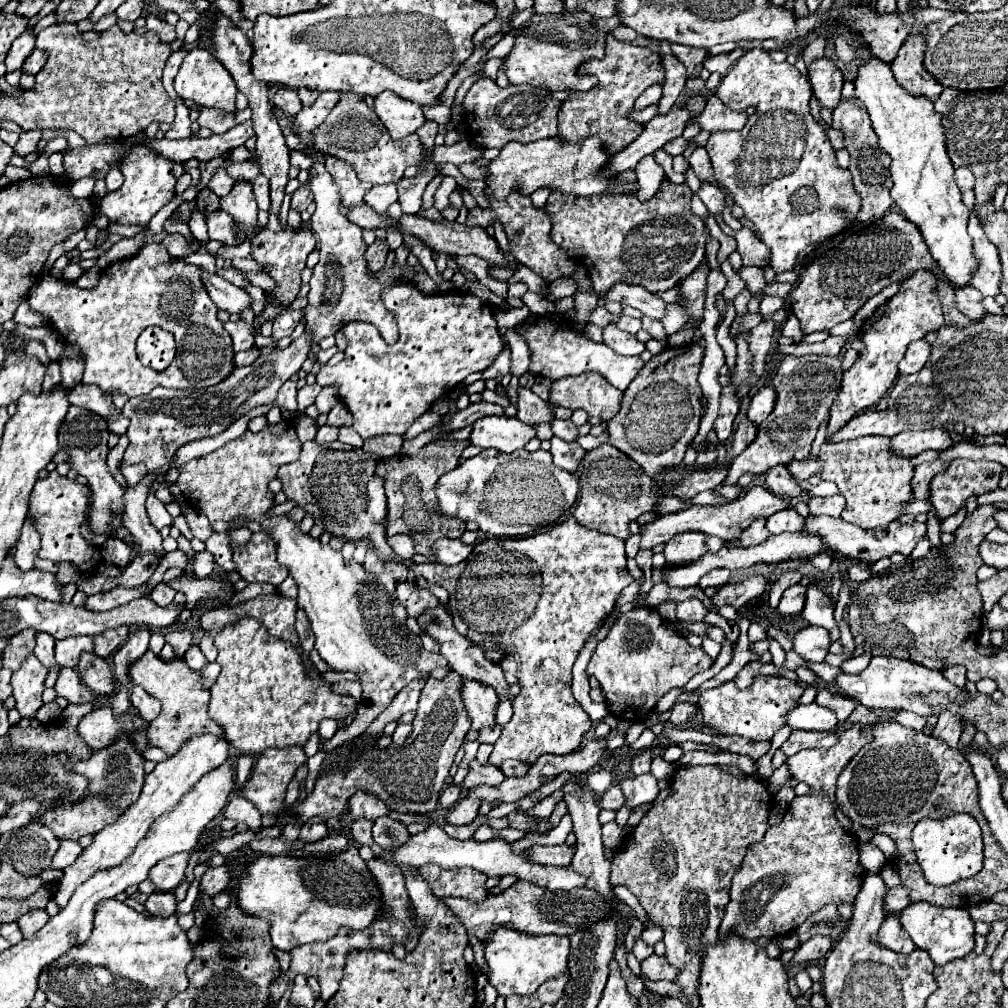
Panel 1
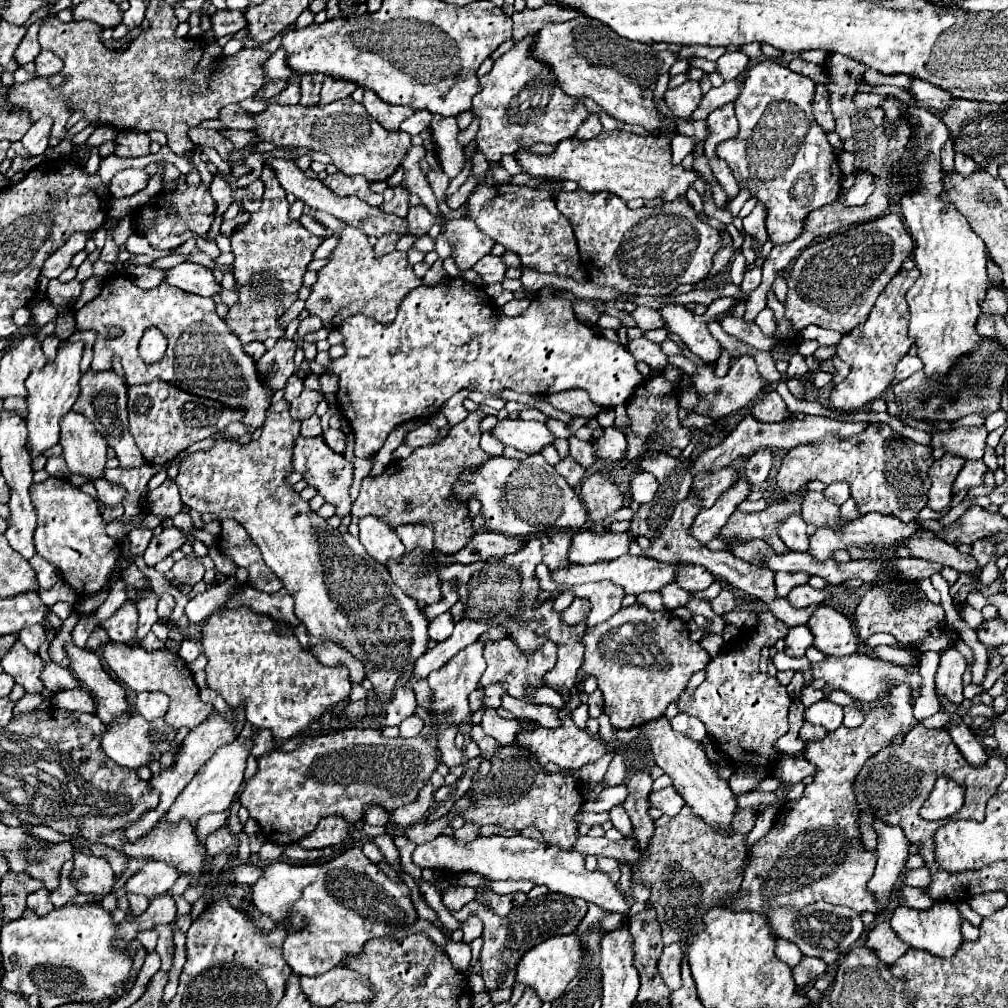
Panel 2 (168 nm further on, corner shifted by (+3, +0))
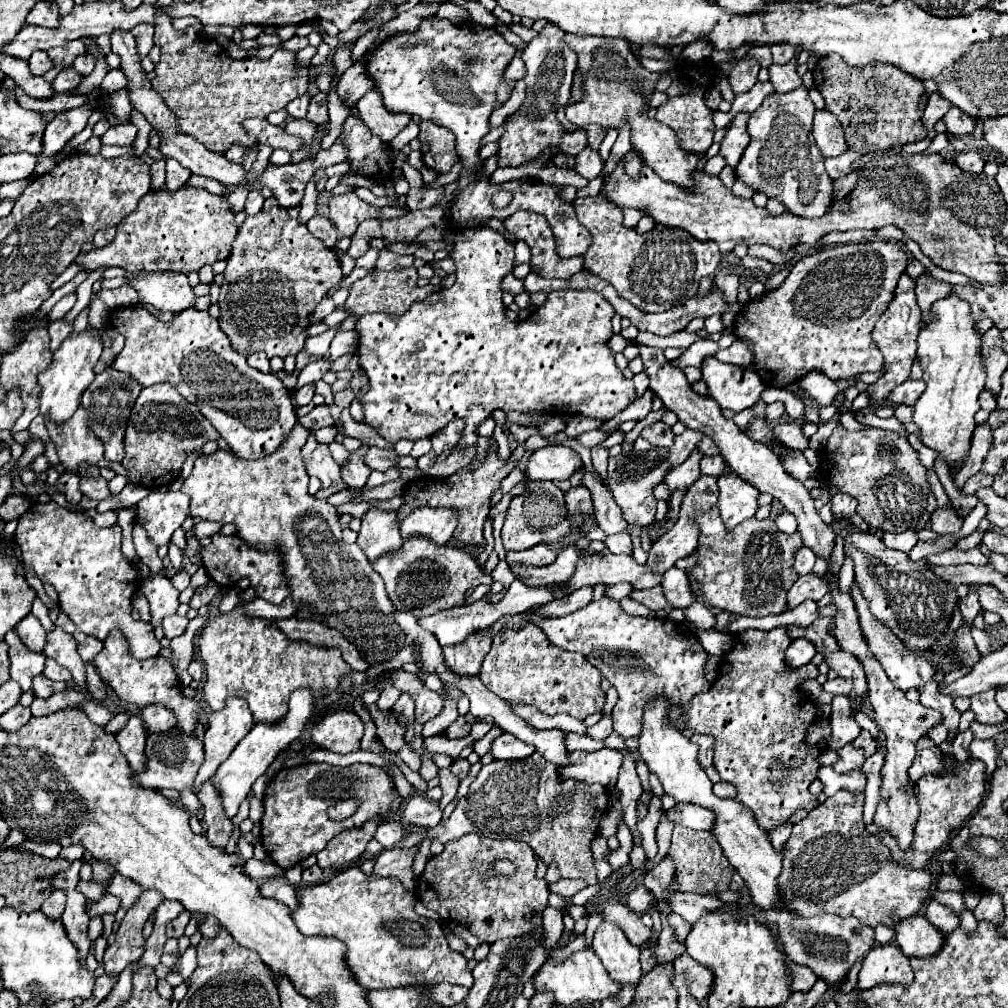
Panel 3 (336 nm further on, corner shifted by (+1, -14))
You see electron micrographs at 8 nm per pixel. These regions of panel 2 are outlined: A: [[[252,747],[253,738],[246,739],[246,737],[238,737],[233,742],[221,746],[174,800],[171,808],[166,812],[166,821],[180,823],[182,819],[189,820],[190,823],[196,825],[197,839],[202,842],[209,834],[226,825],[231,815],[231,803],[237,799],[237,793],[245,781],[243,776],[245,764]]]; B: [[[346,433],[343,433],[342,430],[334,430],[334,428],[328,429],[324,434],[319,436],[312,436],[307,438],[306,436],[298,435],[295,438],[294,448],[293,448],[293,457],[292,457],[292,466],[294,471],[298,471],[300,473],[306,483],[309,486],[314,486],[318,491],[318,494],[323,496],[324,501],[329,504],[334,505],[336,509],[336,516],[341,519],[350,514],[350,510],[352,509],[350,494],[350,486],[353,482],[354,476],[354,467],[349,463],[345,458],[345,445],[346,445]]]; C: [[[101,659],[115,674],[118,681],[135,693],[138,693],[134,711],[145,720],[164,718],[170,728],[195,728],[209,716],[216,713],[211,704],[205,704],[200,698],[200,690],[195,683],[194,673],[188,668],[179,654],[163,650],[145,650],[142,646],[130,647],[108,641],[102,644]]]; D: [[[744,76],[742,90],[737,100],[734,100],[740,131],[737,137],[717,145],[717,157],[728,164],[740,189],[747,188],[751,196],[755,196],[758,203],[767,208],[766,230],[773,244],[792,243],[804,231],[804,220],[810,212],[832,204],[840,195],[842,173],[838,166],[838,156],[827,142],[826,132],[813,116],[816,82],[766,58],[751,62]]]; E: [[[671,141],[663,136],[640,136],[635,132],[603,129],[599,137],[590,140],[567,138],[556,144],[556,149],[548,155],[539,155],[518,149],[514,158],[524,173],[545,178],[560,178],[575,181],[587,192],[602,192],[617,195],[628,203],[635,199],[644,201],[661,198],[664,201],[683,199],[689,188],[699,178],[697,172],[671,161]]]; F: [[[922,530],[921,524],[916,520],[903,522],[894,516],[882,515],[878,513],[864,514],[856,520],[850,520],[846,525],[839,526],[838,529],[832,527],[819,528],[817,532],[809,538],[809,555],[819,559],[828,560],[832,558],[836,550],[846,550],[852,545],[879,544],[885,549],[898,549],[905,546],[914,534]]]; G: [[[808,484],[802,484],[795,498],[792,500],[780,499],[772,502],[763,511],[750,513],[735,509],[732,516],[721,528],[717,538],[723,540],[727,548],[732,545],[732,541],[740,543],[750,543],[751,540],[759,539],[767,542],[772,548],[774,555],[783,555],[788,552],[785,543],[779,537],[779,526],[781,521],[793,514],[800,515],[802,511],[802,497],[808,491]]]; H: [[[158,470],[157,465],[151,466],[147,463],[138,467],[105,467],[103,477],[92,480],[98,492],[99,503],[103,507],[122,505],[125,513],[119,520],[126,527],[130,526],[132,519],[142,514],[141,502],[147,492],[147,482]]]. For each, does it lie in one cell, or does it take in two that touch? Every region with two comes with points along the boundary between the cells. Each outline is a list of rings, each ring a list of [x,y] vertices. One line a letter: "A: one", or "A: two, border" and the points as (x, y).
A: two, border (229, 809), (204, 814), (195, 822), (196, 824)
B: two, border (322, 435), (321, 437), (334, 451), (343, 455)
C: two, border (138, 693), (146, 690), (162, 691), (169, 699), (168, 709), (164, 717)
D: one
E: one
F: one
G: one
H: two, border (103, 477), (122, 486), (125, 491), (122, 504)

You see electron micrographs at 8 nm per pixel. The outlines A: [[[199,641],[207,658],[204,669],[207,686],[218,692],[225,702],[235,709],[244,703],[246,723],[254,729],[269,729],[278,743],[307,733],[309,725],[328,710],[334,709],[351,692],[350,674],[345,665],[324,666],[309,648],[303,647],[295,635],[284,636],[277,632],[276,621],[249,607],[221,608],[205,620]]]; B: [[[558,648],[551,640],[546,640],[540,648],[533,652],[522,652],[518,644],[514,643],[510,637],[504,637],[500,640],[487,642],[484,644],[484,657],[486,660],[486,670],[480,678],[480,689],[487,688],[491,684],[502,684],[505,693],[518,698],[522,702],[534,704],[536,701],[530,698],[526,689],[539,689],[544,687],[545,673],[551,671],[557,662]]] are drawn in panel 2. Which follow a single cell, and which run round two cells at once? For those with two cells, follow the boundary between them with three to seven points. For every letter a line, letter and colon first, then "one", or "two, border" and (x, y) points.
A: one
B: one

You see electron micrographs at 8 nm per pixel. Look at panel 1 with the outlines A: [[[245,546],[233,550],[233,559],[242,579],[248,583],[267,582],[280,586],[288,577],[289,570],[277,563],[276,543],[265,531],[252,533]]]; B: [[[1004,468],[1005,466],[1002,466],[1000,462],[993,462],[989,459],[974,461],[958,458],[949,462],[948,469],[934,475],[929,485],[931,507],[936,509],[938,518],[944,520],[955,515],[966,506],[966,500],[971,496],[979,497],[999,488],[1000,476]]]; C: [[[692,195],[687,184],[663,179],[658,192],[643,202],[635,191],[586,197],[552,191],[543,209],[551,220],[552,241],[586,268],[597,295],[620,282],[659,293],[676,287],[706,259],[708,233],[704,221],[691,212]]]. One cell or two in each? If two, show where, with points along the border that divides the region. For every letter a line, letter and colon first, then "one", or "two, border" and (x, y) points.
A: one
B: one
C: one

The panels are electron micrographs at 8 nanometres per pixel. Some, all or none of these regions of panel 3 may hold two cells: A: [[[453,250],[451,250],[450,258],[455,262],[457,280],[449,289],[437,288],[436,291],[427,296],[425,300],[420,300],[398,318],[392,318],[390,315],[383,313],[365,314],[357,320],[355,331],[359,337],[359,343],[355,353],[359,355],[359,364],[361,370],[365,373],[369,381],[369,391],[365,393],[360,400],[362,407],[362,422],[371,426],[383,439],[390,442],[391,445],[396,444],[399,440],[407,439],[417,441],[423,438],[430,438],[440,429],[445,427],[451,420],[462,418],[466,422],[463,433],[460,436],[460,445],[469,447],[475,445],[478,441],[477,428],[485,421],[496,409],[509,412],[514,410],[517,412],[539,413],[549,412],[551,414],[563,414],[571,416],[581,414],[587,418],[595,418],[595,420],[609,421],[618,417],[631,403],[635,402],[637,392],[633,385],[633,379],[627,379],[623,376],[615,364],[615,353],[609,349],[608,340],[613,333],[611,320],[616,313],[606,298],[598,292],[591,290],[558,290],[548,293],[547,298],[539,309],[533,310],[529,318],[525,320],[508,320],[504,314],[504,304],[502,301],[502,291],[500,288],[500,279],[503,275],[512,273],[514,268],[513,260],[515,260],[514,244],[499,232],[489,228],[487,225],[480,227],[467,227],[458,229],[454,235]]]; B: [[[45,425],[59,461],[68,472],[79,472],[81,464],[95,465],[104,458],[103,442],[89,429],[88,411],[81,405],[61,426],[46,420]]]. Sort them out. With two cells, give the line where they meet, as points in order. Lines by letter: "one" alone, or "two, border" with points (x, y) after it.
A: one
B: one

